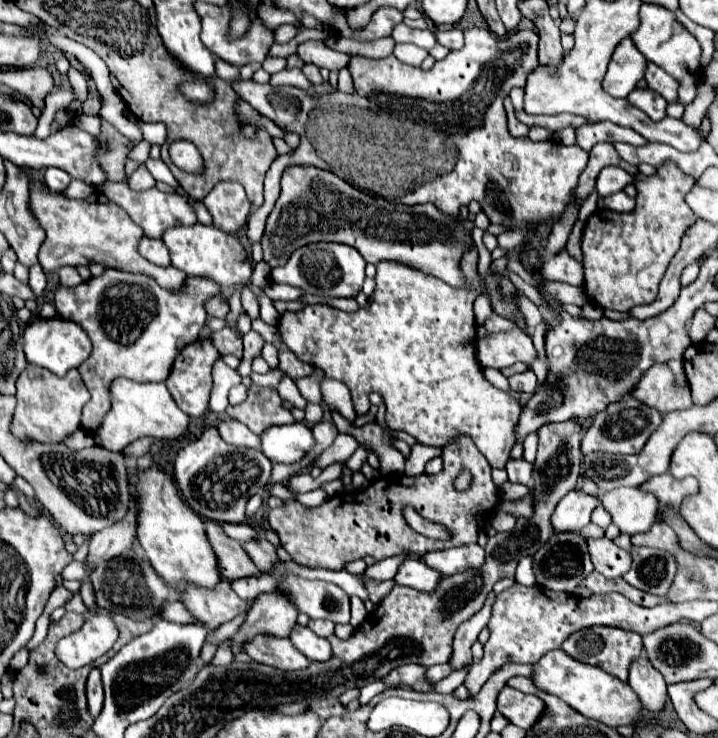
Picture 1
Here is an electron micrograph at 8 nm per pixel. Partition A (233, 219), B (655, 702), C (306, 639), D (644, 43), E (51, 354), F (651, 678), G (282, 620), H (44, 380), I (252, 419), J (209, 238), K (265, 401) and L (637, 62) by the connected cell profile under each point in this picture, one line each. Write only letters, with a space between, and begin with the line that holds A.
A
B F
C
D
E
G
H
I K
J
L

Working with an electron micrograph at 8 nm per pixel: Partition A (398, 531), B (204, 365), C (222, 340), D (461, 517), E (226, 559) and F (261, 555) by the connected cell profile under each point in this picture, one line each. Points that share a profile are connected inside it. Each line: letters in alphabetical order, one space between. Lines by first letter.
A D
B
C
E
F

